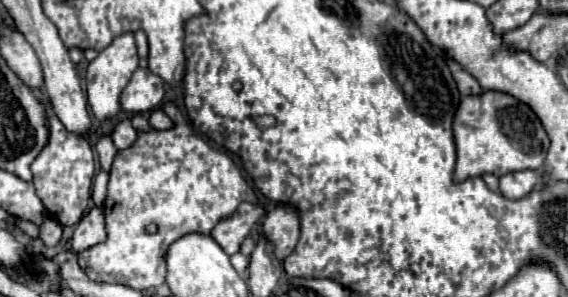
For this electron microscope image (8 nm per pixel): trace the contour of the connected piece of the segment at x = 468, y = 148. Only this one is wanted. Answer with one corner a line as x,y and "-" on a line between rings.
482,91
480,95
468,95
460,101
458,111
454,115
454,143
456,143
454,179
458,179
458,183
462,183
462,179
480,177
482,173
492,173
496,177
502,177
514,171
526,171
526,169
536,171
544,165
550,147
550,139
536,113
526,103
502,91

